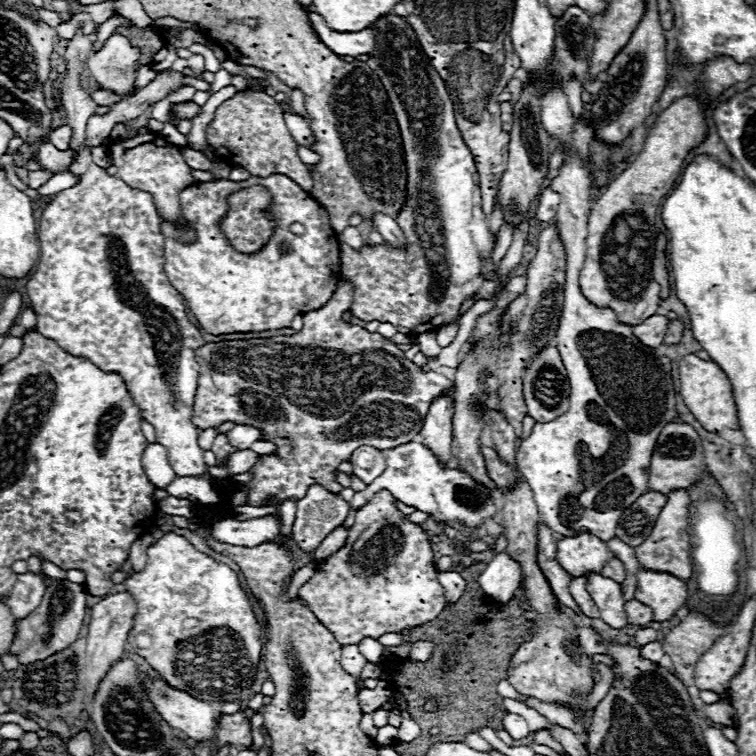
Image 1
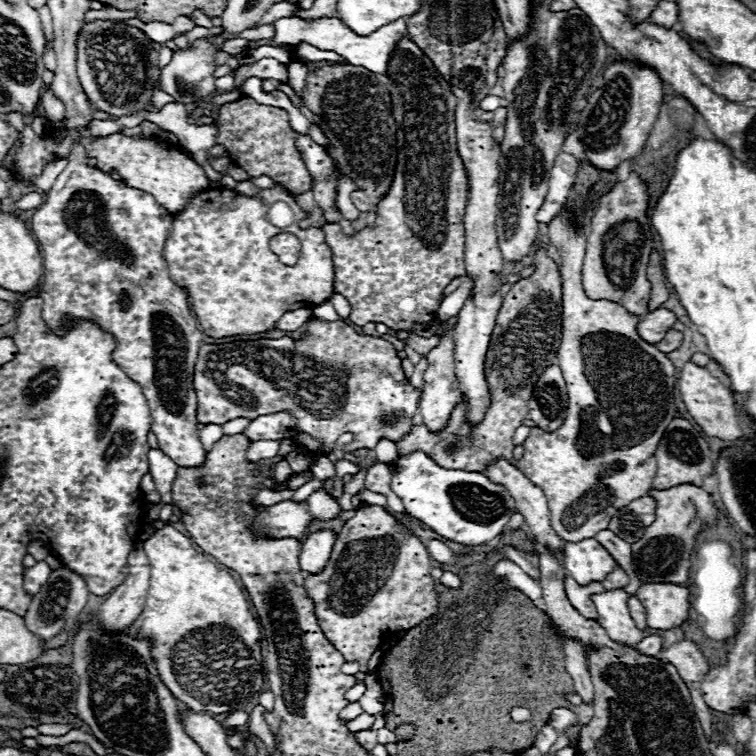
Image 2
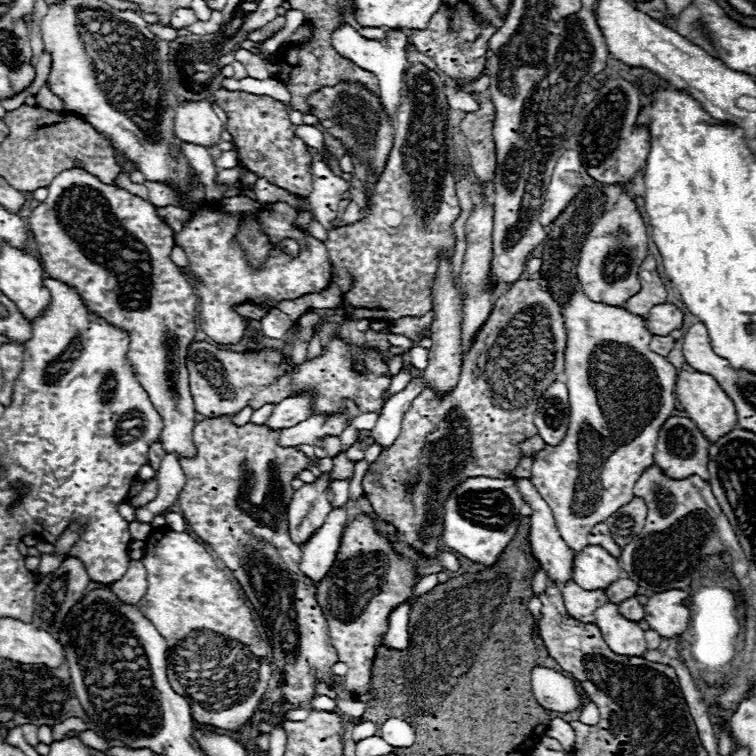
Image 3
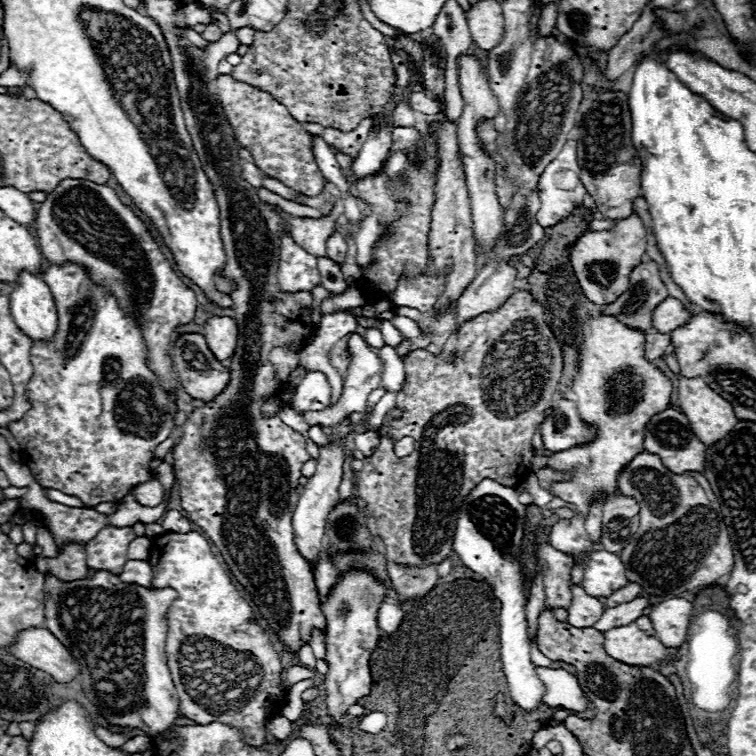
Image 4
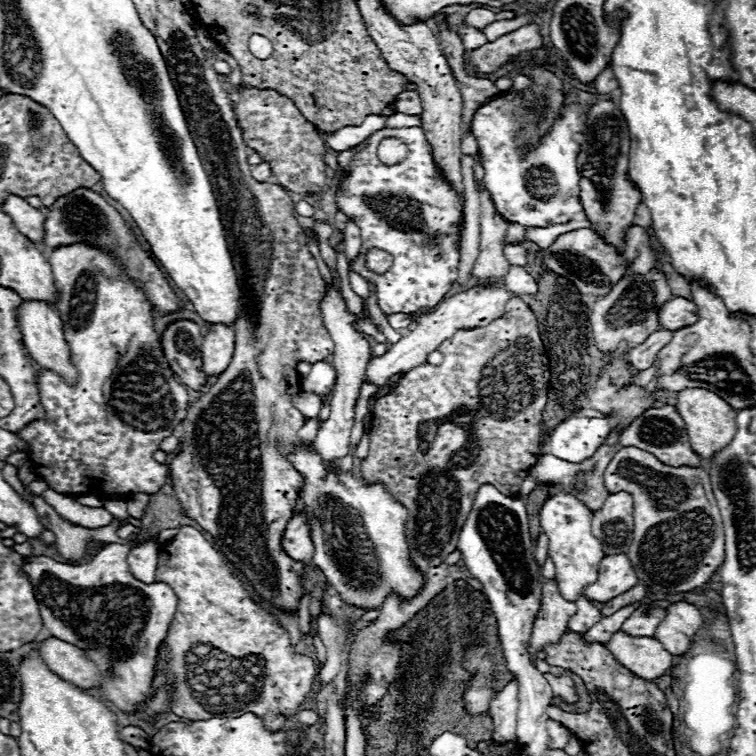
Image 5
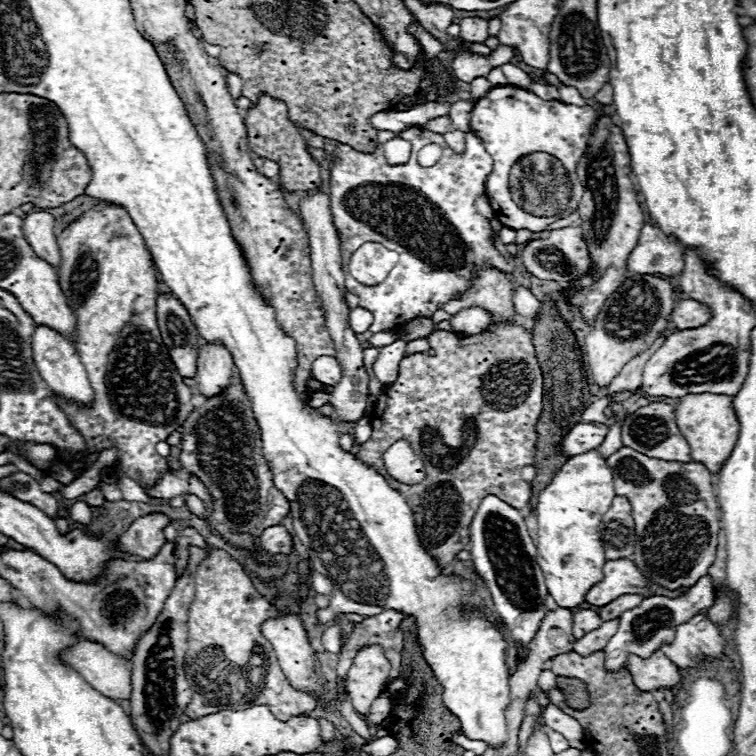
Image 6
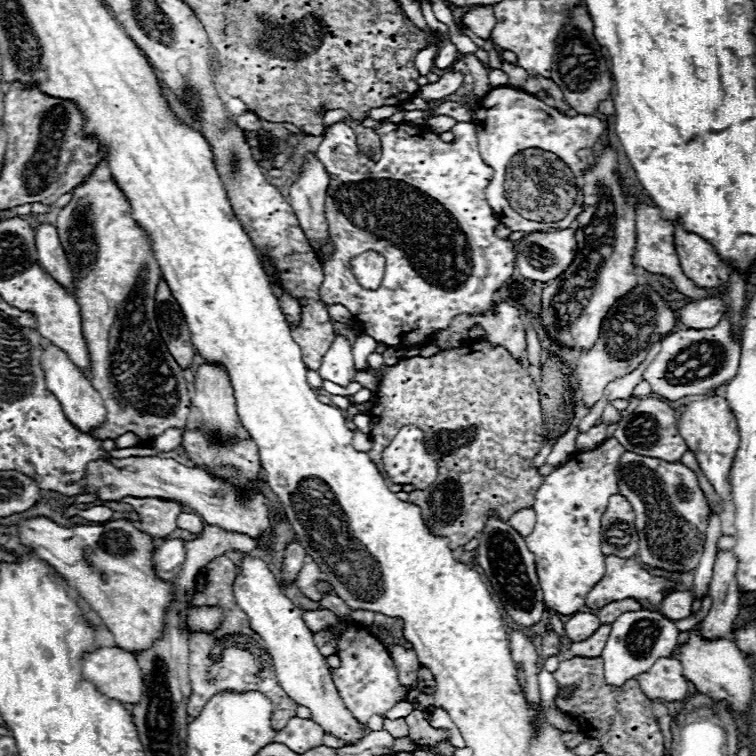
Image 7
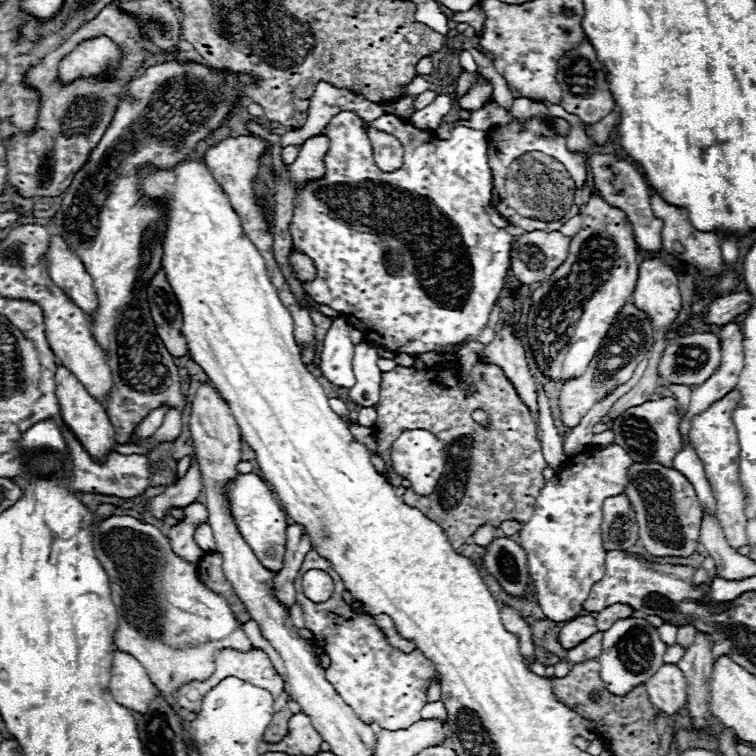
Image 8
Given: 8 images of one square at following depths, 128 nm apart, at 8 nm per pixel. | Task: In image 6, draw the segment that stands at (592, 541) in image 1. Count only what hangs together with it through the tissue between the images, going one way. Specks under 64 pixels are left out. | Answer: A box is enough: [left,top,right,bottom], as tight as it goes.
[586,560,652,606]

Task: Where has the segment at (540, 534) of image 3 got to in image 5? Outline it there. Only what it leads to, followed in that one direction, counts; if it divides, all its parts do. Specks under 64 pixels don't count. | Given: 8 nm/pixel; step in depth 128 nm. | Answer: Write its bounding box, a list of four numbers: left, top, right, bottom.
[530,580,576,664]

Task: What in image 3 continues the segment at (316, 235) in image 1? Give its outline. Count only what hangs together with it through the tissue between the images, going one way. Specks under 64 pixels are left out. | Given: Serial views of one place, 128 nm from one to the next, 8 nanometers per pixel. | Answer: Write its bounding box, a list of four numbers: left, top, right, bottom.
[176,202,330,344]

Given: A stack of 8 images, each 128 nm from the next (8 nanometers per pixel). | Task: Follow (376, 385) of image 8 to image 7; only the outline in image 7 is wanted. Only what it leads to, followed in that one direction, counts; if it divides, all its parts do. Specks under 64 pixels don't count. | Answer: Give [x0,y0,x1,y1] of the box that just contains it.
[352,334,376,370]

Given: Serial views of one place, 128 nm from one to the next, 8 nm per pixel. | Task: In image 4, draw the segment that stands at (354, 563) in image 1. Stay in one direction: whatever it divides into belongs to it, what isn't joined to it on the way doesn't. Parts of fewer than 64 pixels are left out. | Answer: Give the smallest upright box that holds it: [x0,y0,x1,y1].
[322,570,386,726]

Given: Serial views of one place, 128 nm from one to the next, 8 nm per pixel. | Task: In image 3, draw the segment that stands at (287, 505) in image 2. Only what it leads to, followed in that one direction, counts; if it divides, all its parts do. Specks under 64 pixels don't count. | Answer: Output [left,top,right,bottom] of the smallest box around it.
[288,472,332,546]

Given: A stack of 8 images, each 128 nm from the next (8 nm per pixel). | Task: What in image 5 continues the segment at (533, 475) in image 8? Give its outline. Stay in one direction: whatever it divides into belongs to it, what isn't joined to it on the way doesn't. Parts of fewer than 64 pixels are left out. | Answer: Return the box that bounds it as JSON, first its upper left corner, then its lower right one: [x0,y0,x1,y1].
[362,298,550,574]

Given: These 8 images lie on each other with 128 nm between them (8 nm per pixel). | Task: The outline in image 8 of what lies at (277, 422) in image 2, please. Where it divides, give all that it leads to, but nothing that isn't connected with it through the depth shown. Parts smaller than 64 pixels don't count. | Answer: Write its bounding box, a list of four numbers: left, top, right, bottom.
[320,318,356,388]

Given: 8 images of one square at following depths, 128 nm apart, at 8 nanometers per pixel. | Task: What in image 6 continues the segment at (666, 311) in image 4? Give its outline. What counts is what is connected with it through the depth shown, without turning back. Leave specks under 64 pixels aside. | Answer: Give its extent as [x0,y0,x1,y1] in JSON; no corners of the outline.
[670,300,712,330]

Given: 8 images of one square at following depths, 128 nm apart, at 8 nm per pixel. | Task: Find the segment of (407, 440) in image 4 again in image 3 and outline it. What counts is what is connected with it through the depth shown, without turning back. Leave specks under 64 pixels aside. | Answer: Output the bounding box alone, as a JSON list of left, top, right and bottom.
[370,384,422,448]

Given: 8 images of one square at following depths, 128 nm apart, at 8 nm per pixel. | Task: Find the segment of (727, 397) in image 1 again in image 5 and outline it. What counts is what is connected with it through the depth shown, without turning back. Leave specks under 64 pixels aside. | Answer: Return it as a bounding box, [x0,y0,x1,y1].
[676,388,736,460]

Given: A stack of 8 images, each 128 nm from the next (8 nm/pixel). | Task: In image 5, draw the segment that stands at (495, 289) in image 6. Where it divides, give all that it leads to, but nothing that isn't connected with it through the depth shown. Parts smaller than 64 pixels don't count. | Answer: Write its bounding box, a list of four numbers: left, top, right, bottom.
[472,190,508,286]

